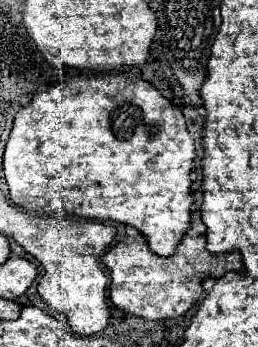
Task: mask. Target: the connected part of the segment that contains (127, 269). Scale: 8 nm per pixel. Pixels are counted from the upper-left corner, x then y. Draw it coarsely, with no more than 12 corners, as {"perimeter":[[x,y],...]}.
{"perimeter":[[185,235],[171,257],[145,237],[103,255],[115,307],[141,319],[179,317],[197,281],[241,271]]}

